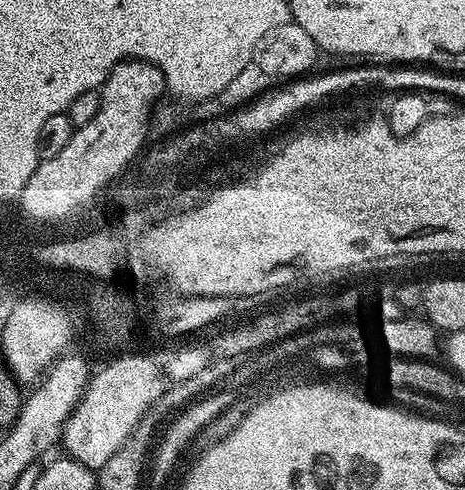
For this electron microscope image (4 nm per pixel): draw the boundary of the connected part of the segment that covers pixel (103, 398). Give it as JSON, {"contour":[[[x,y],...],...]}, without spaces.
{"contour":[[[122,353],[111,358],[107,367],[93,372],[86,391],[78,403],[78,408],[70,414],[66,428],[62,430],[61,446],[66,446],[65,454],[80,461],[86,467],[97,469],[124,445],[124,441],[136,429],[140,417],[166,390],[168,383],[163,368],[146,355]]]}

